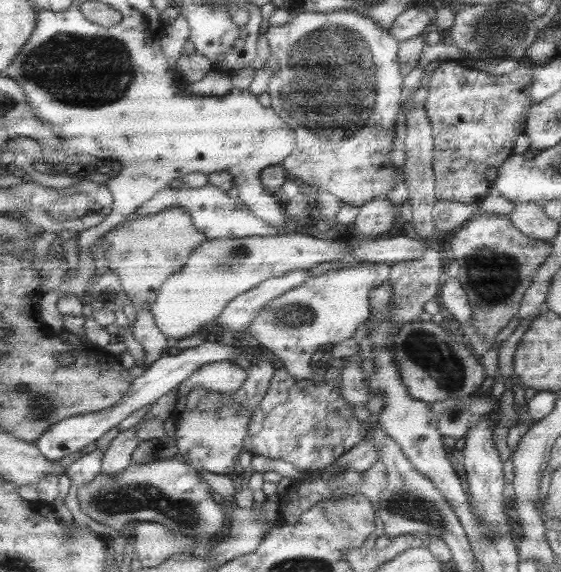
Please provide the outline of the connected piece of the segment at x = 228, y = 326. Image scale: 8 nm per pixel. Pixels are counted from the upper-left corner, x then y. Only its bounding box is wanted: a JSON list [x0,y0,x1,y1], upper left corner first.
[217,270,310,336]

